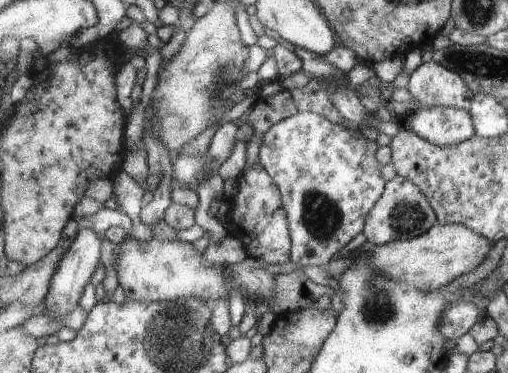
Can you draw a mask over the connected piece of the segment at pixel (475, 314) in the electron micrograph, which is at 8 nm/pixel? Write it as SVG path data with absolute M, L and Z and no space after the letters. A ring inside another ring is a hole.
M462 301L451 307L443 317L442 333L451 340L464 336L472 330L474 324L479 324L487 316L487 308L481 305Z

